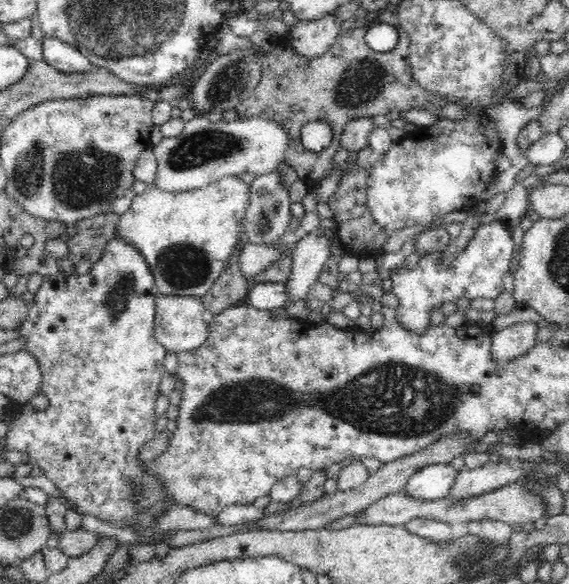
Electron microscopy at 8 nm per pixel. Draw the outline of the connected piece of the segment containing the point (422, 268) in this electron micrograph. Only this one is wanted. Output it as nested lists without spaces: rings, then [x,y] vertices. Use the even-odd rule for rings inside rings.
[[[496,220],[489,225],[482,225],[477,228],[466,248],[452,262],[452,265],[448,265],[448,267],[444,265],[444,252],[432,252],[420,258],[418,265],[413,269],[407,270],[403,268],[392,275],[393,288],[391,292],[399,299],[399,306],[395,309],[398,322],[411,333],[422,335],[428,327],[432,327],[430,326],[429,310],[438,309],[439,304],[443,302],[453,301],[454,298],[462,297],[467,297],[470,300],[472,298],[496,299],[505,290],[502,278],[505,273],[510,272],[510,261],[512,261],[513,253],[516,251],[512,239],[512,228]]]

